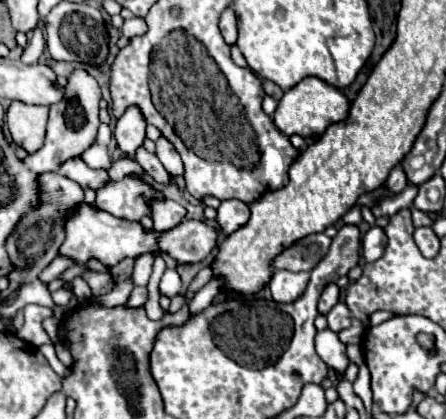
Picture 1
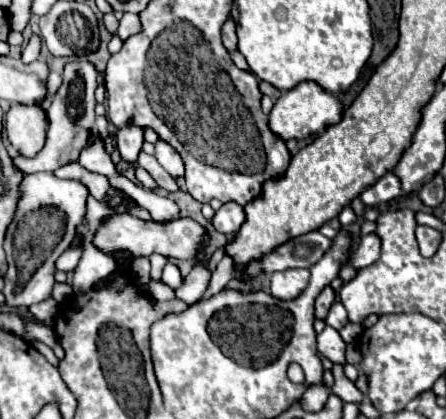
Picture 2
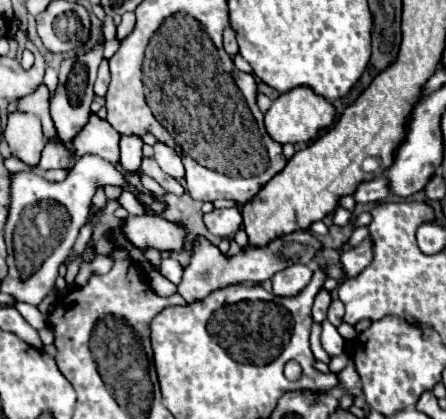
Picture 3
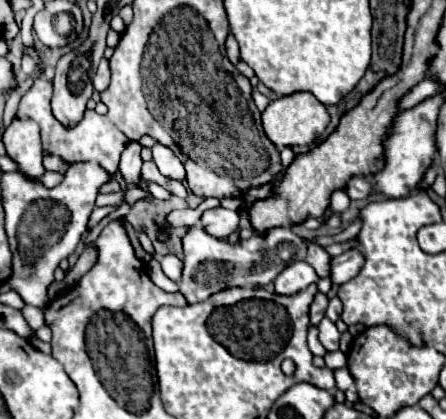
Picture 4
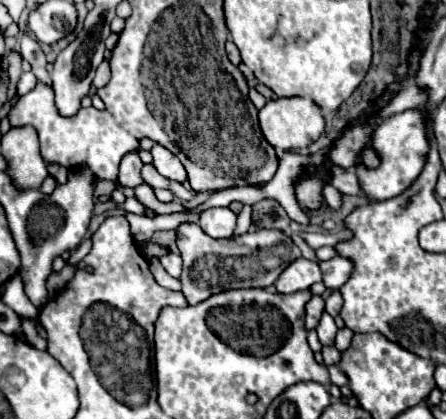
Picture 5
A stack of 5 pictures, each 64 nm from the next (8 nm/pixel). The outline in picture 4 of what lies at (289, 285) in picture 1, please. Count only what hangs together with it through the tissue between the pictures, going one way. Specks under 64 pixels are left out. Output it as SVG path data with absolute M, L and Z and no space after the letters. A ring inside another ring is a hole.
M294 262L288 268L284 268L284 272L280 272L276 276L274 286L276 286L276 294L288 294L290 296L290 294L304 290L312 282L318 282L316 270L308 262Z

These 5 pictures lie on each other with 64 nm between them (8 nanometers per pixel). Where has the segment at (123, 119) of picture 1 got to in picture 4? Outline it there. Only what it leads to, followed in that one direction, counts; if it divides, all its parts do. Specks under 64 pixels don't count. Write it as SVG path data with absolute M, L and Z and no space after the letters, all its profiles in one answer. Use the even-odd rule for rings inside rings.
M130 140L130 142L124 146L122 158L120 158L120 172L122 172L124 180L130 182L130 184L136 184L136 182L140 180L140 166L142 166L140 150L142 150L140 142Z

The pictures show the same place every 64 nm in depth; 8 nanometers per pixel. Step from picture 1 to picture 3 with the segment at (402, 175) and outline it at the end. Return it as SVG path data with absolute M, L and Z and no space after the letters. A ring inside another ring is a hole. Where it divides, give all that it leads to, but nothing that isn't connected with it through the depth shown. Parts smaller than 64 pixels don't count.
M378 176L376 180L362 182L354 194L356 202L362 202L362 204L376 204L386 200L388 196L390 196L390 182L386 176Z

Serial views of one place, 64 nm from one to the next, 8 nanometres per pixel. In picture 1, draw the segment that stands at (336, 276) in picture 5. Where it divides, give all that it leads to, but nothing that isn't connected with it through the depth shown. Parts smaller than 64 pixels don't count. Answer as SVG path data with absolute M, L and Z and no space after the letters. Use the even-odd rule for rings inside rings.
M374 226L366 232L366 236L362 238L362 246L364 246L364 256L362 256L362 262L374 262L378 260L382 254L384 254L384 248L386 248L386 234L382 228Z

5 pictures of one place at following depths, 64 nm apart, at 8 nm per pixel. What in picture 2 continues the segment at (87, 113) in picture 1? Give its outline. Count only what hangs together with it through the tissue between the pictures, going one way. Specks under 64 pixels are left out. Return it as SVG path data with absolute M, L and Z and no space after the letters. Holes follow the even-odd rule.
M68 62L62 74L64 82L58 88L50 110L48 110L48 138L44 148L34 156L34 158L14 158L14 164L24 172L24 174L34 174L34 172L54 172L56 168L68 164L68 162L76 162L80 152L84 150L84 146L88 144L88 138L94 130L94 108L96 108L96 100L94 100L94 92L98 86L98 78L96 78L96 70L90 62L82 64L82 66L74 66L74 62Z

